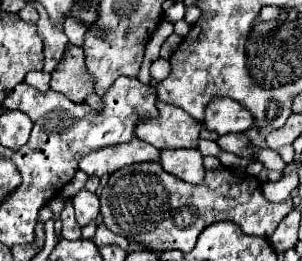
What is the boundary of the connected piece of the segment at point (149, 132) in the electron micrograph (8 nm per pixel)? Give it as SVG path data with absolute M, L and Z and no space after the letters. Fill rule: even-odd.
M157 101L157 107L159 117L143 119L135 129L135 135L157 149L197 149L197 143L201 139L201 123L175 105Z

